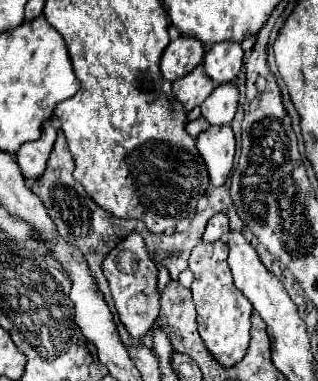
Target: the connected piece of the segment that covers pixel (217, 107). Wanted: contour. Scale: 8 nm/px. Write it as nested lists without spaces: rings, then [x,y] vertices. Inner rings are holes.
[[[220,84],[202,102],[202,116],[210,124],[230,124],[238,106],[238,90],[234,84]]]

